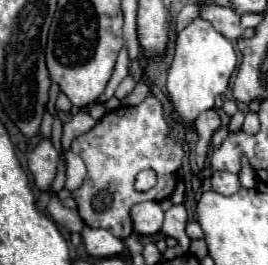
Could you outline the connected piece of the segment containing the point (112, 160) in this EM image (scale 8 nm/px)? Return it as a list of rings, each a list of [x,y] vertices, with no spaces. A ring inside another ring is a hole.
[[[148,96],[138,106],[120,106],[104,114],[98,124],[86,134],[72,140],[72,152],[86,164],[86,178],[72,198],[78,202],[78,212],[86,226],[110,230],[116,238],[124,240],[132,234],[130,208],[138,202],[162,202],[176,190],[176,172],[184,158],[184,148],[176,138],[170,138],[170,124],[162,102]],[[142,170],[154,170],[158,182],[148,192],[138,192],[134,180]]]

